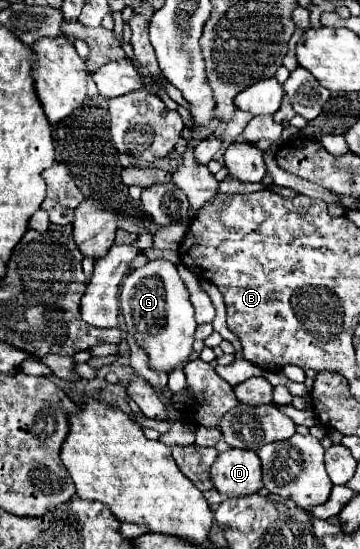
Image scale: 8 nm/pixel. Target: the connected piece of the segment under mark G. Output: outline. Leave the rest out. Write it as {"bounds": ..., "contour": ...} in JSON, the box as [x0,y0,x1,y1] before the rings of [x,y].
{"bounds":[120,259,196,373],"contour":[[[154,259],[144,267],[130,271],[120,289],[120,307],[128,331],[134,331],[136,343],[150,355],[150,365],[154,371],[170,373],[174,365],[188,361],[194,343],[196,319],[188,289],[174,263]]]}

